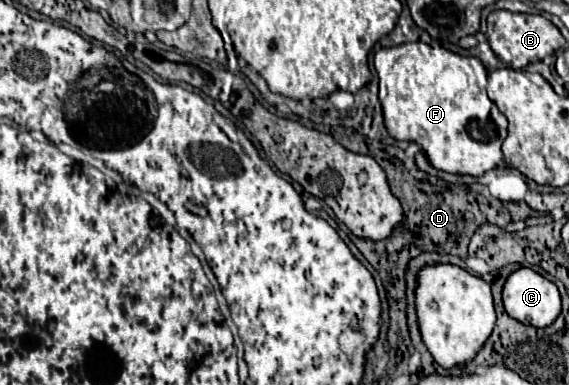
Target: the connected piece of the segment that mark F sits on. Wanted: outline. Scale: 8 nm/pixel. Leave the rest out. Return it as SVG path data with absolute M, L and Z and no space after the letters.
M439 40L431 43L416 41L394 47L384 47L374 55L374 67L380 79L380 103L388 133L398 141L412 141L422 147L428 163L452 175L484 175L496 169L502 155L502 141L508 135L508 121L486 95L486 69L476 57L462 57L440 46Z

